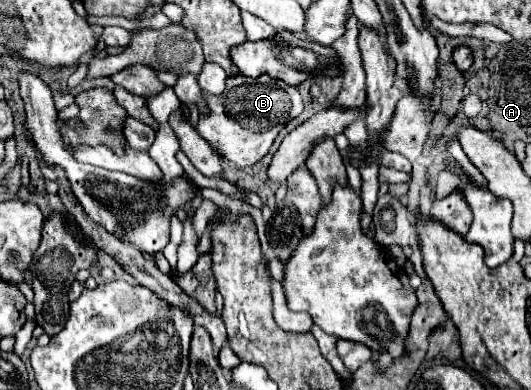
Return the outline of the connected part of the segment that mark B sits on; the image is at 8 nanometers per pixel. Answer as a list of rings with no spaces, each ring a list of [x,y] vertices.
[[[233,76],[227,78],[225,94],[213,96],[203,92],[203,96],[207,96],[207,104],[211,104],[211,116],[201,116],[197,130],[213,150],[239,168],[257,164],[269,152],[281,128],[303,112],[299,90],[269,76]]]

